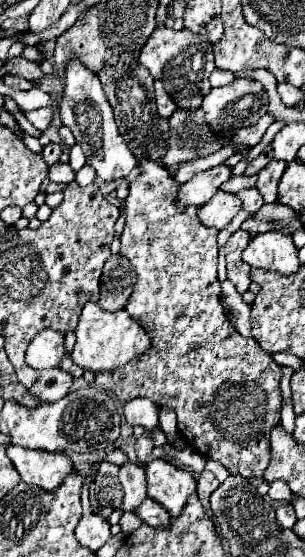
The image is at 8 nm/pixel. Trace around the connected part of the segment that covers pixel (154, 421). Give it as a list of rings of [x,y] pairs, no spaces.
[[[132,399],[130,403],[124,403],[124,417],[132,427],[142,425],[146,431],[160,429],[158,405],[150,399]]]

